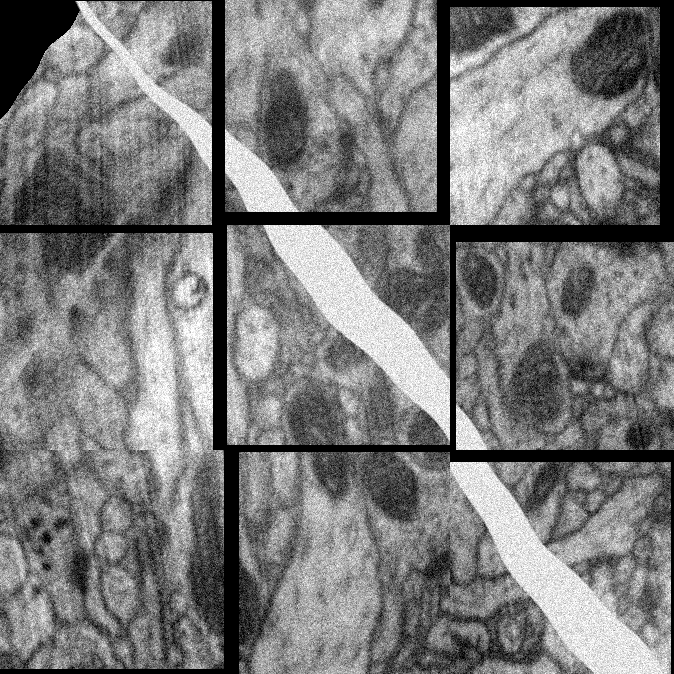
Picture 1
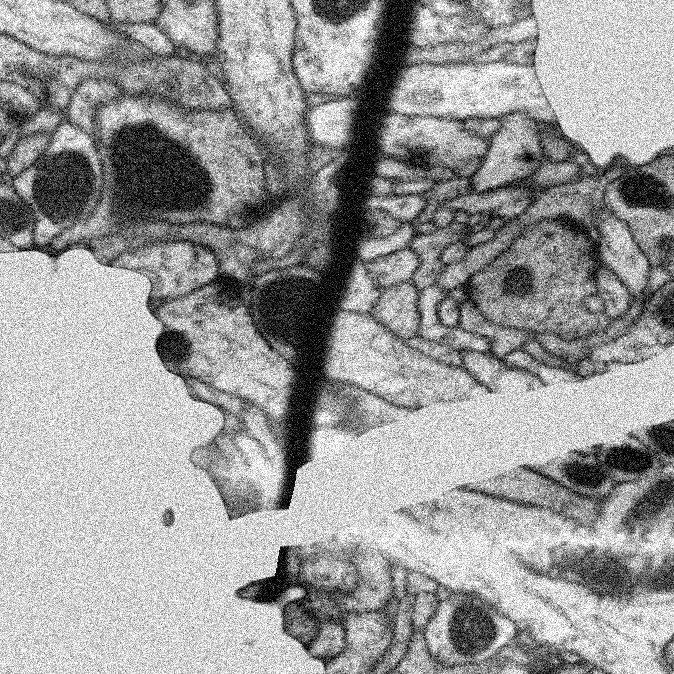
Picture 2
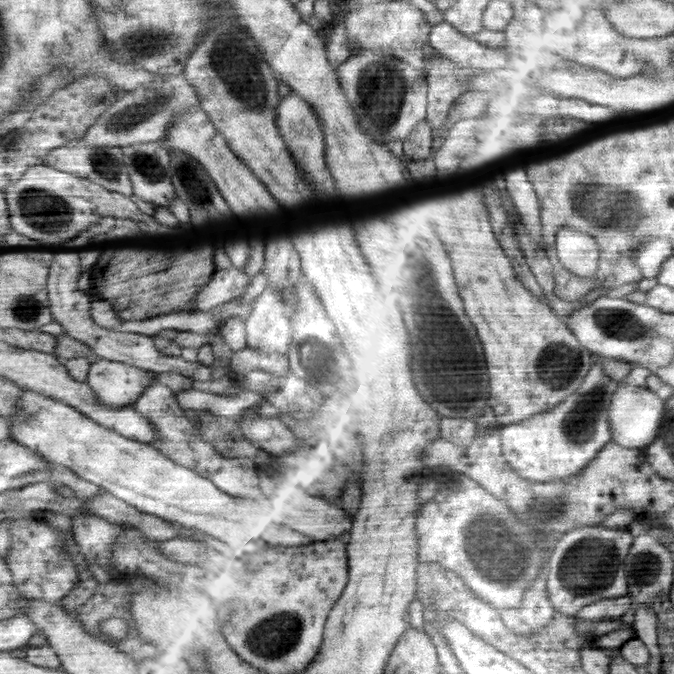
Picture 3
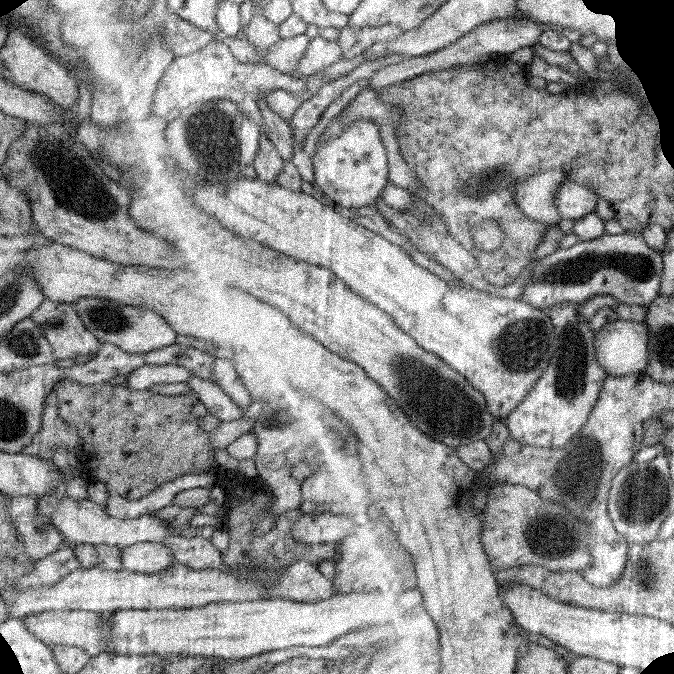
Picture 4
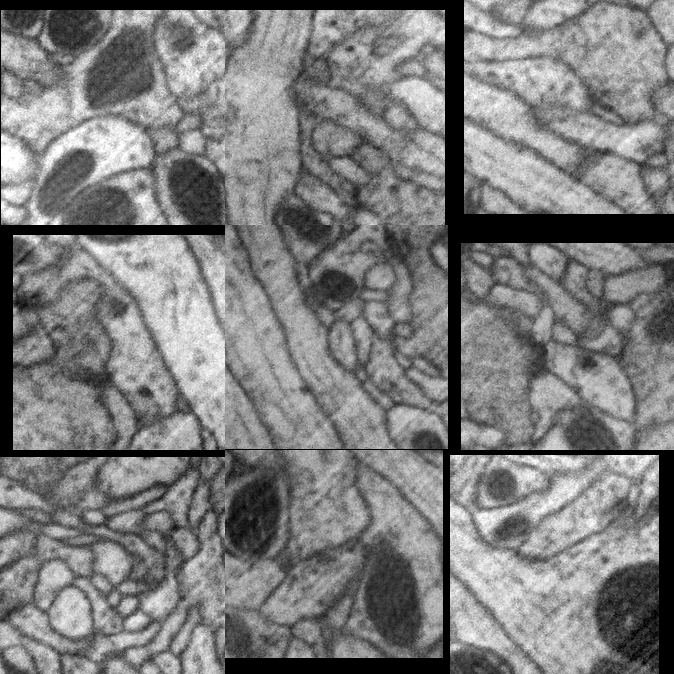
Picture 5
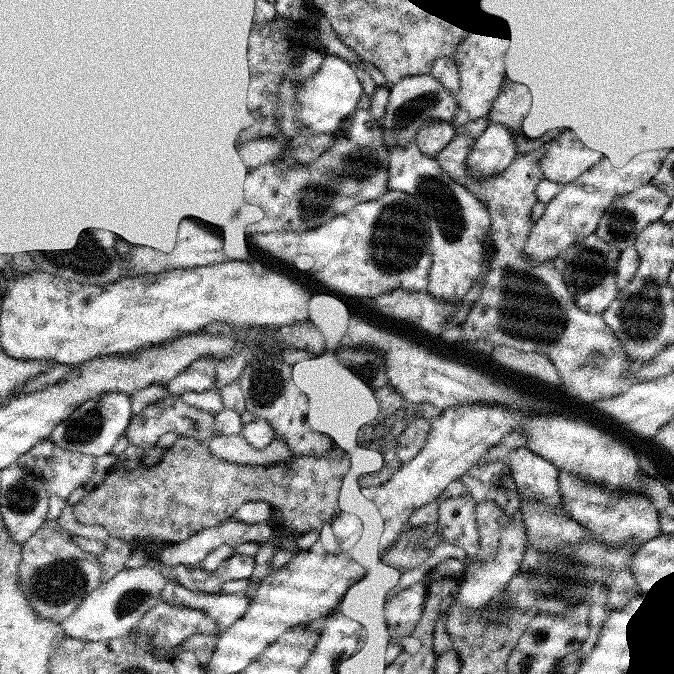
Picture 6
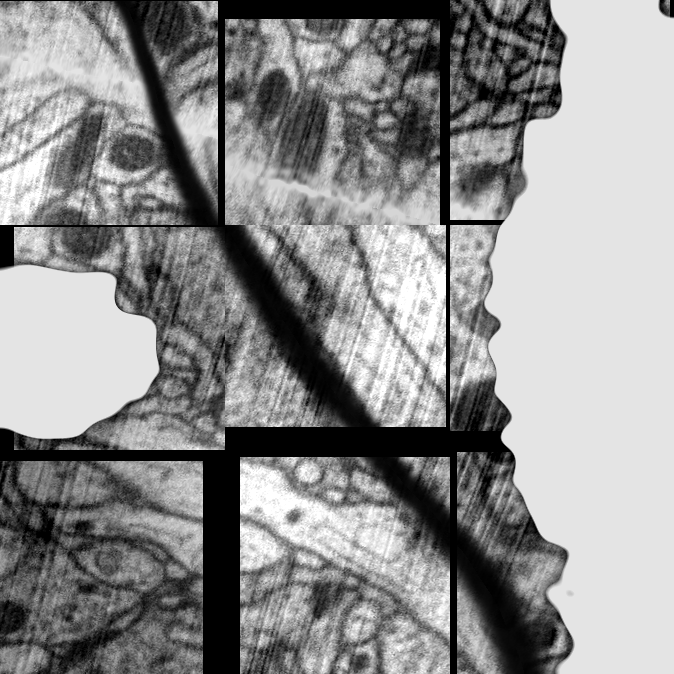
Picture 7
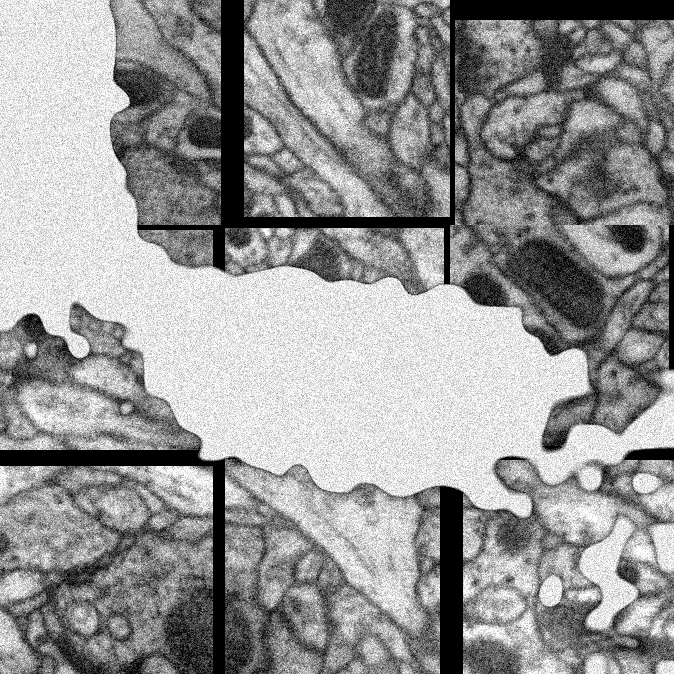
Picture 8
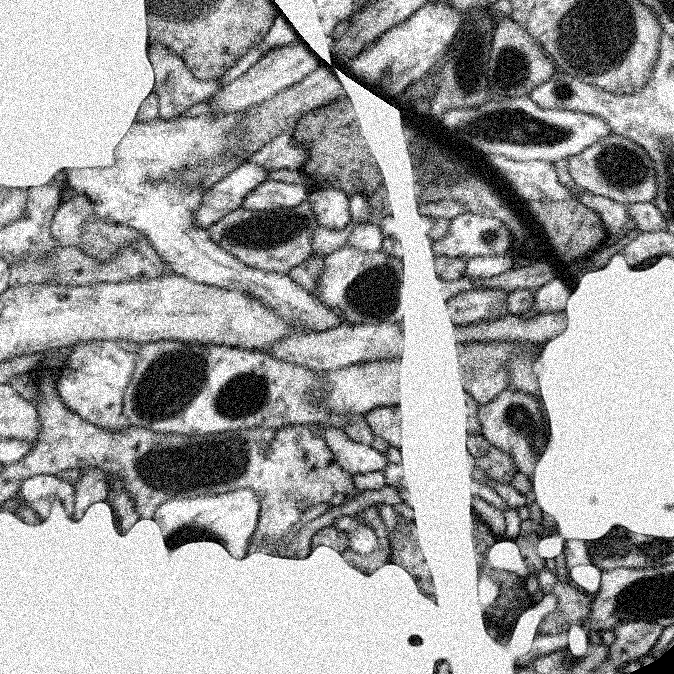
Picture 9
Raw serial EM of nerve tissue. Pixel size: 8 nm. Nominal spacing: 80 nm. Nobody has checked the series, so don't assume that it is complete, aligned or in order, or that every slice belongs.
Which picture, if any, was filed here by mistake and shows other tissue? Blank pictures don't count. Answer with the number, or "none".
1

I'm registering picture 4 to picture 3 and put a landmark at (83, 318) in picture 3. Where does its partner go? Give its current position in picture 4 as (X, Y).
(93, 516)

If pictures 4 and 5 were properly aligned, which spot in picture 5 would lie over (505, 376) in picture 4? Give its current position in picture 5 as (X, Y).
(130, 198)

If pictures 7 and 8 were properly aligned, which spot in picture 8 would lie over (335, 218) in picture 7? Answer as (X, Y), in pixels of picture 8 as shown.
(397, 116)

